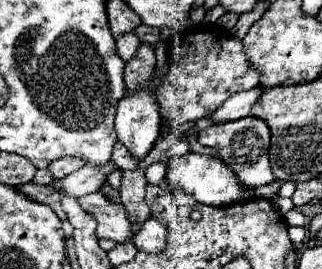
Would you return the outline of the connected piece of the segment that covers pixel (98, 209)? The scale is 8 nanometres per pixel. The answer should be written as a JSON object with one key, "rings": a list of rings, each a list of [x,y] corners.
{"rings":[[[99,191],[93,195],[83,195],[79,203],[97,221],[95,235],[99,239],[105,237],[105,239],[113,239],[121,243],[131,237],[127,211],[123,207],[111,207],[111,203],[107,203],[107,199],[99,195]]]}

